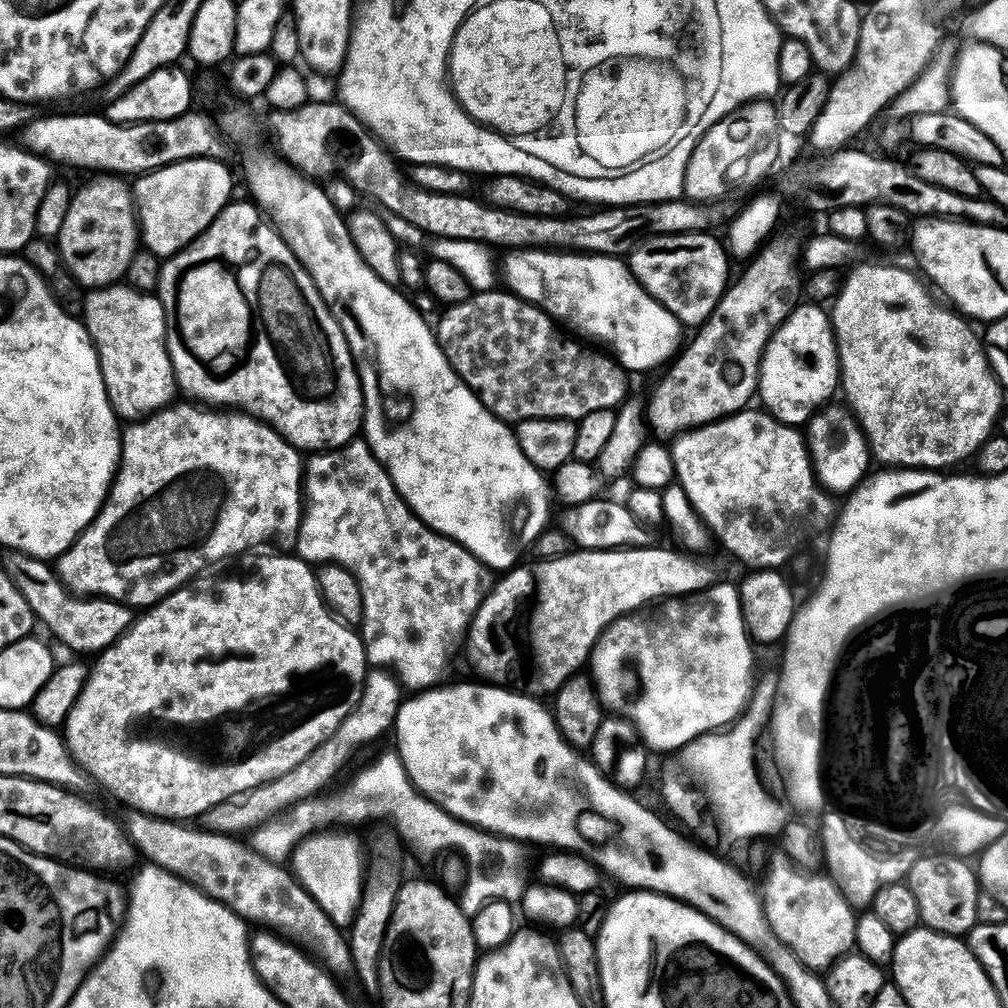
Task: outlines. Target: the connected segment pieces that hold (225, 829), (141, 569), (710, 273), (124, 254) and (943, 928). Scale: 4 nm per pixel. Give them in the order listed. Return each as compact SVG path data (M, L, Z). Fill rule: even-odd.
M345 720L344 724L332 737L327 744L315 752L302 766L298 766L290 774L286 774L281 780L271 780L268 784L258 786L249 792L238 794L218 806L214 806L202 818L202 824L207 831L218 836L230 836L233 838L244 838L255 833L257 828L263 824L270 824L281 815L280 812L291 809L293 806L303 803L315 797L322 788L326 787L332 780L332 771L336 764L344 764L351 758L356 749L364 746L373 745L372 736L379 737L376 732L384 728L388 720Z
M192 402L183 403L177 403L171 408L163 408L148 419L129 423L123 429L120 471L116 473L116 479L112 481L108 501L104 503L104 509L96 515L96 521L76 539L71 552L65 552L58 560L60 580L65 588L77 597L118 600L133 610L147 610L153 604L158 604L167 598L172 592L177 592L179 588L191 585L196 580L192 572L196 572L196 568L204 568L208 560L220 559L221 556L228 555L228 552L240 558L241 549L260 543L260 540L271 536L272 533L285 531L293 535L299 532L302 515L301 453L285 442L269 424L254 420L247 414L241 414L236 410L205 410Z
M703 232L654 236L630 253L630 267L637 282L688 330L699 329L712 317L718 302L722 302L730 287L728 264L730 256L725 245Z
M104 174L72 197L66 226L58 237L60 254L73 278L85 289L111 288L127 277L130 262L136 257L142 233L138 227L138 209L134 192L123 179Z
M953 854L943 855L924 856L921 860L919 857L908 871L906 883L910 890L914 890L923 927L947 936L964 938L981 919L982 885L977 869L973 865L971 868L967 859Z

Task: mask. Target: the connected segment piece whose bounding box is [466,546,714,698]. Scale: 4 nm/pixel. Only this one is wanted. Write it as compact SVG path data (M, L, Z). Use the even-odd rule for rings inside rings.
M658 546L620 547L613 551L572 550L552 560L532 562L529 568L517 566L511 569L501 579L505 580L485 595L466 629L469 666L480 675L477 677L481 681L495 684L498 688L533 698L551 697L580 672L583 664L585 667L589 663L601 634L615 620L639 613L657 602L688 598L712 587L714 577L706 569L699 568L689 555L680 552Z

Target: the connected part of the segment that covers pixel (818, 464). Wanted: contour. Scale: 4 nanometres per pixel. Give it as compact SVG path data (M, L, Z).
M825 406L808 421L806 425L806 443L808 453L812 455L812 467L816 469L816 479L829 493L844 492L851 494L869 475L868 460L870 449L868 440L855 416L847 407L832 408Z

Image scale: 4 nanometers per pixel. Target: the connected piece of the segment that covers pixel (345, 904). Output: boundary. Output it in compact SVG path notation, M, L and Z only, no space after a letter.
M317 834L301 842L292 853L291 871L300 886L315 900L317 909L324 912L337 924L347 929L356 919L364 892L366 877L366 856L360 853L360 844L352 836Z

